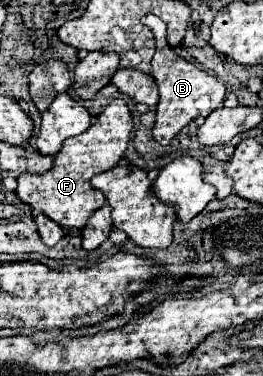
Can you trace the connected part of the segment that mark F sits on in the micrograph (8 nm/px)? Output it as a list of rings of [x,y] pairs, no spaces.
[[[112,99],[108,107],[96,117],[96,123],[76,135],[64,141],[60,153],[54,157],[54,165],[44,175],[30,175],[24,173],[18,177],[18,189],[16,195],[22,203],[28,203],[32,211],[44,213],[54,223],[58,223],[64,229],[82,229],[88,223],[88,217],[106,205],[104,195],[100,191],[90,187],[90,179],[98,173],[104,173],[118,165],[118,161],[124,157],[124,151],[128,147],[132,133],[132,113],[124,99]]]

